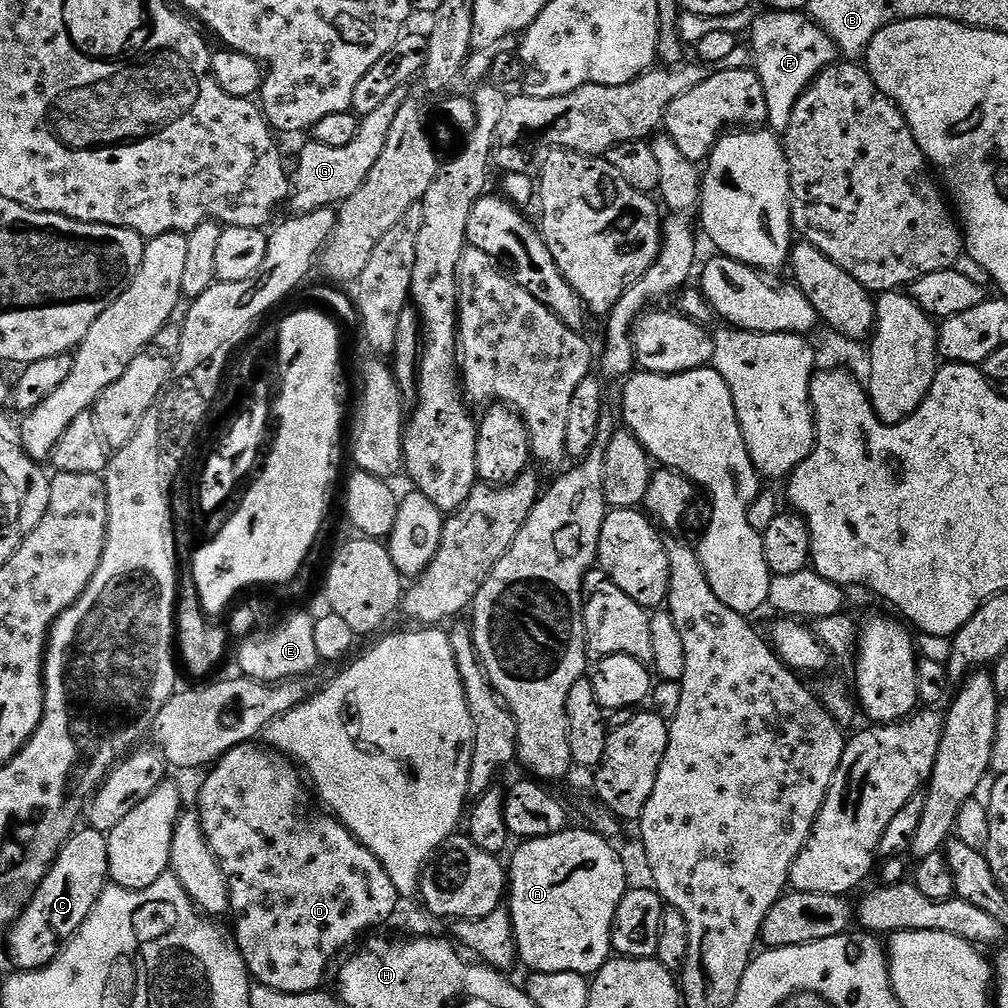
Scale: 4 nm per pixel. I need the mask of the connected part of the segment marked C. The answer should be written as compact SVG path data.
M90 826L81 827L64 843L64 848L57 854L53 864L48 866L47 874L36 887L32 900L7 929L8 956L16 963L15 967L20 970L35 970L47 966L60 953L64 945L72 939L74 933L80 929L82 922L86 922L90 910L94 910L94 906L109 880L107 835Z

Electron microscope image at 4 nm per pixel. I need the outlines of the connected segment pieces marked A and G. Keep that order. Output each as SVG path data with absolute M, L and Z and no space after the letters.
M569 826L563 832L547 836L546 838L538 838L537 840L526 840L519 845L520 849L516 853L513 851L512 865L509 863L506 868L506 907L512 916L513 937L516 940L516 955L519 963L525 964L528 970L532 972L573 972L574 974L582 974L586 977L596 975L598 969L613 955L612 950L612 923L616 917L618 906L622 902L624 893L630 887L628 881L628 872L624 869L624 860L611 848L609 841L605 837L599 836L597 832L593 832L591 827L575 828Z
M400 92L390 94L386 103L374 110L374 114L361 119L358 134L354 134L354 138L346 146L322 146L308 142L296 160L296 173L293 171L290 176L290 205L292 204L293 208L291 211L303 214L319 208L340 206L350 198L350 194L354 194L354 190L361 188L366 182L366 174L374 170L374 162L382 158L386 134L394 122L394 114L398 114L401 103Z

